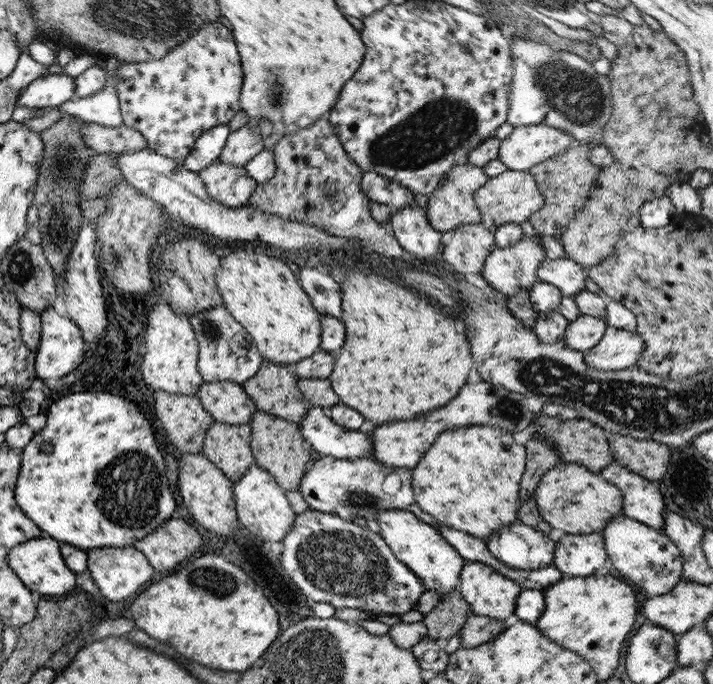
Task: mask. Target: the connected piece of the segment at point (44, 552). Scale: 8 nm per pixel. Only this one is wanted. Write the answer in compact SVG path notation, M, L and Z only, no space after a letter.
M37 537L9 549L6 554L6 561L13 574L29 590L37 592L44 598L61 598L63 594L71 592L75 588L75 572L71 572L61 556L59 543L51 538Z

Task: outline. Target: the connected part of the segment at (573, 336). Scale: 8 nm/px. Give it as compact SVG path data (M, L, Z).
M579 314L573 322L566 324L562 337L563 343L571 350L585 352L597 344L605 331L605 327L603 318Z

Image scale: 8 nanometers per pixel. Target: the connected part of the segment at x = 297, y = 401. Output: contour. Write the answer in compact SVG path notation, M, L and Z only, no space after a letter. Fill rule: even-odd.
M268 361L253 377L239 384L254 402L257 411L299 424L309 404L298 391L296 377L289 375L286 365Z

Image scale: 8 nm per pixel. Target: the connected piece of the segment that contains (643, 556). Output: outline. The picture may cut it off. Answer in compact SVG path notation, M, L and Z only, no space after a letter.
M625 515L614 516L600 531L602 534L608 566L612 566L633 582L633 587L641 588L639 598L665 594L682 578L682 556L677 547L662 530L655 530Z

